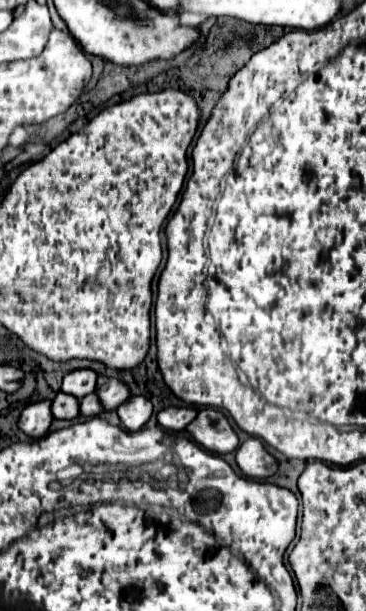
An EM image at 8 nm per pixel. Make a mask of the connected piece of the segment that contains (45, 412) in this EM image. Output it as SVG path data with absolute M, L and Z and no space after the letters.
M38 401L38 403L28 405L20 415L20 421L18 421L20 429L30 437L36 437L36 439L44 437L54 419L50 405L52 405L52 401Z

